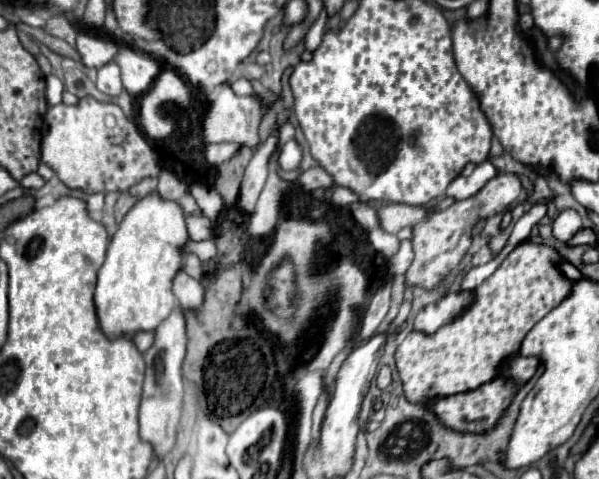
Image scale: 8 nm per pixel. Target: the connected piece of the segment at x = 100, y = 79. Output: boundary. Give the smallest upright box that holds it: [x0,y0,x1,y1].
[97,62,123,96]

